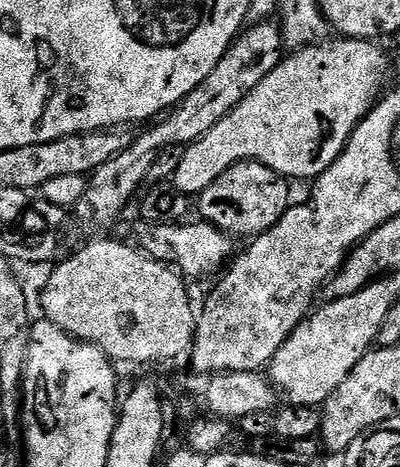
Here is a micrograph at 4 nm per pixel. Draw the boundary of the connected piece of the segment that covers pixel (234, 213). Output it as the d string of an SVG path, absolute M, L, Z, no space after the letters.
M240 160L235 166L228 168L207 190L199 193L195 200L195 208L201 211L200 219L206 224L214 224L227 235L240 238L261 236L271 226L283 218L283 214L291 207L289 200L290 181L275 170L263 166L258 160Z

